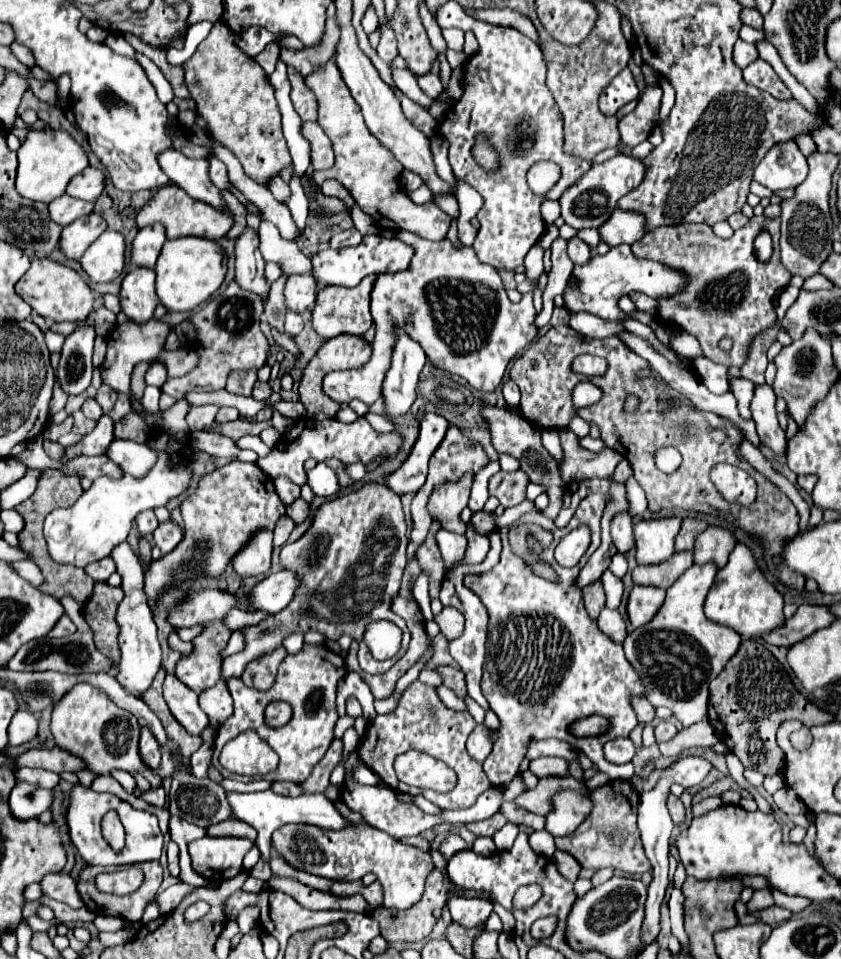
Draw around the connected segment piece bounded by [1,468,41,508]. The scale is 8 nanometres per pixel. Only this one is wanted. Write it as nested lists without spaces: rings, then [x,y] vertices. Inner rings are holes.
[[[29,468],[27,474],[21,480],[17,480],[15,484],[11,484],[9,488],[5,488],[1,492],[1,508],[15,508],[17,504],[31,498],[35,488],[37,488],[39,478],[41,478],[41,470],[31,470]]]

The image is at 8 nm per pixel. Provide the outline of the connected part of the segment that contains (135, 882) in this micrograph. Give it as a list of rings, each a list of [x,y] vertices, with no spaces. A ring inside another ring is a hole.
[[[131,866],[121,872],[111,872],[111,874],[99,874],[96,877],[97,887],[105,893],[117,895],[127,895],[143,882],[143,872],[137,866]]]

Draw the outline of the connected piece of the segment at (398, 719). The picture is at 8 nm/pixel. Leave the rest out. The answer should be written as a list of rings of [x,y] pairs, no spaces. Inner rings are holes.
[[[415,680],[401,694],[397,708],[393,712],[377,714],[375,720],[369,722],[357,752],[359,752],[361,762],[367,768],[371,768],[387,786],[391,786],[393,790],[399,790],[399,792],[407,792],[407,794],[409,794],[409,786],[401,784],[393,770],[395,756],[403,754],[407,750],[421,750],[425,754],[431,754],[433,758],[445,762],[449,768],[453,768],[457,772],[457,778],[459,778],[457,786],[449,794],[435,794],[435,792],[427,792],[427,790],[413,790],[413,794],[425,796],[429,802],[433,802],[435,806],[439,806],[443,810],[469,808],[491,786],[481,762],[473,760],[465,748],[465,742],[475,726],[477,726],[477,722],[473,720],[473,716],[469,712],[449,710],[441,702],[441,698],[437,696],[437,690],[433,686],[427,686],[419,680]]]

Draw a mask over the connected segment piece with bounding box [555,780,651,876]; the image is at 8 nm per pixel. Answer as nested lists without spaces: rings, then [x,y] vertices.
[[[611,780],[609,784],[591,790],[593,798],[593,814],[587,818],[575,834],[555,838],[555,846],[559,850],[569,852],[579,860],[583,868],[615,868],[623,874],[643,874],[651,870],[649,858],[645,858],[643,842],[639,838],[637,828],[637,806],[639,806],[639,794],[627,780]]]

